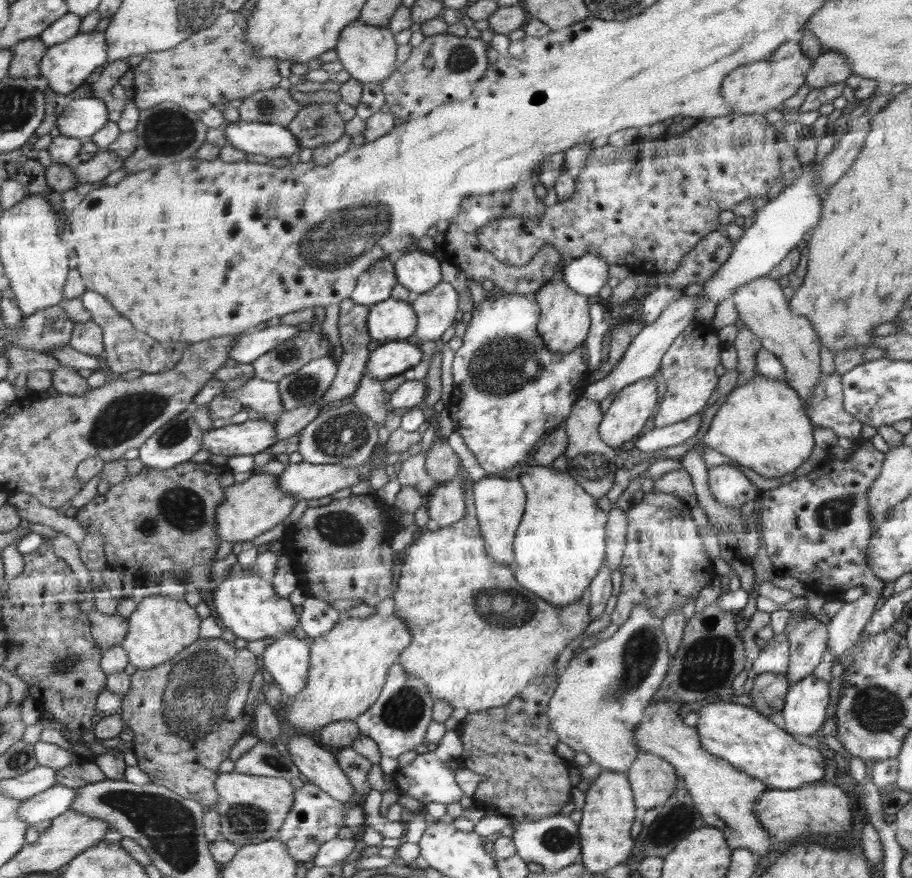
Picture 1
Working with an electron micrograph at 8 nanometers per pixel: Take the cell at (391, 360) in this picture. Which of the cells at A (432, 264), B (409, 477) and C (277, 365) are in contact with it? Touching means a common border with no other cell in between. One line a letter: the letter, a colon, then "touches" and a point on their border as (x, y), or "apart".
A: apart
B: apart
C: apart

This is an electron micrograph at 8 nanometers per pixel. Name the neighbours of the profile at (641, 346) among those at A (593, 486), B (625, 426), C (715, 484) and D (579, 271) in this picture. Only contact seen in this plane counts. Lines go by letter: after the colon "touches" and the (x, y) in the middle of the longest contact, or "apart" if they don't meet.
A: touches (592, 401)
B: touches (632, 383)
C: apart
D: apart

